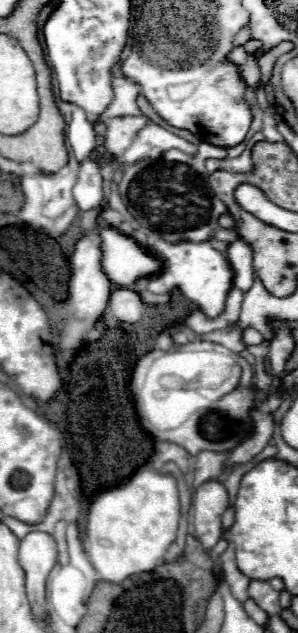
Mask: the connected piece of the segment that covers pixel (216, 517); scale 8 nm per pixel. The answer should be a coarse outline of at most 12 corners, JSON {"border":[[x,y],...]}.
{"border":[[208,480],[194,492],[196,538],[212,550],[222,538],[228,492]]}

